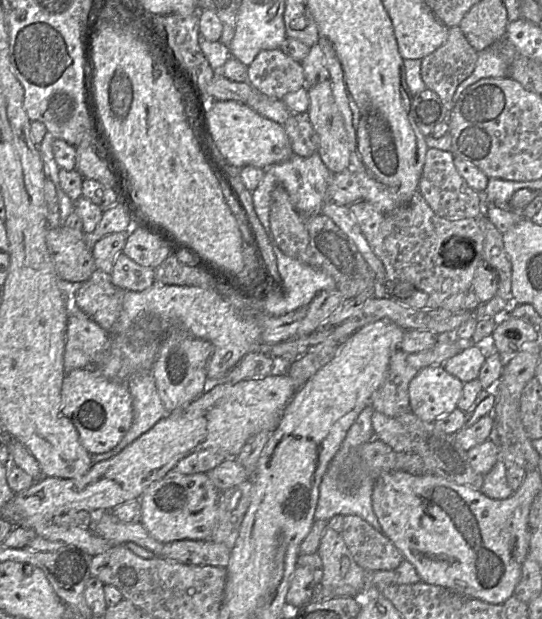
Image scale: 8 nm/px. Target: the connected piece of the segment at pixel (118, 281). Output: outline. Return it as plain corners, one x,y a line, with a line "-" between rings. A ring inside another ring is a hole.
121,252
117,255
110,273
111,280
123,290
140,292
156,282
153,269
139,265

